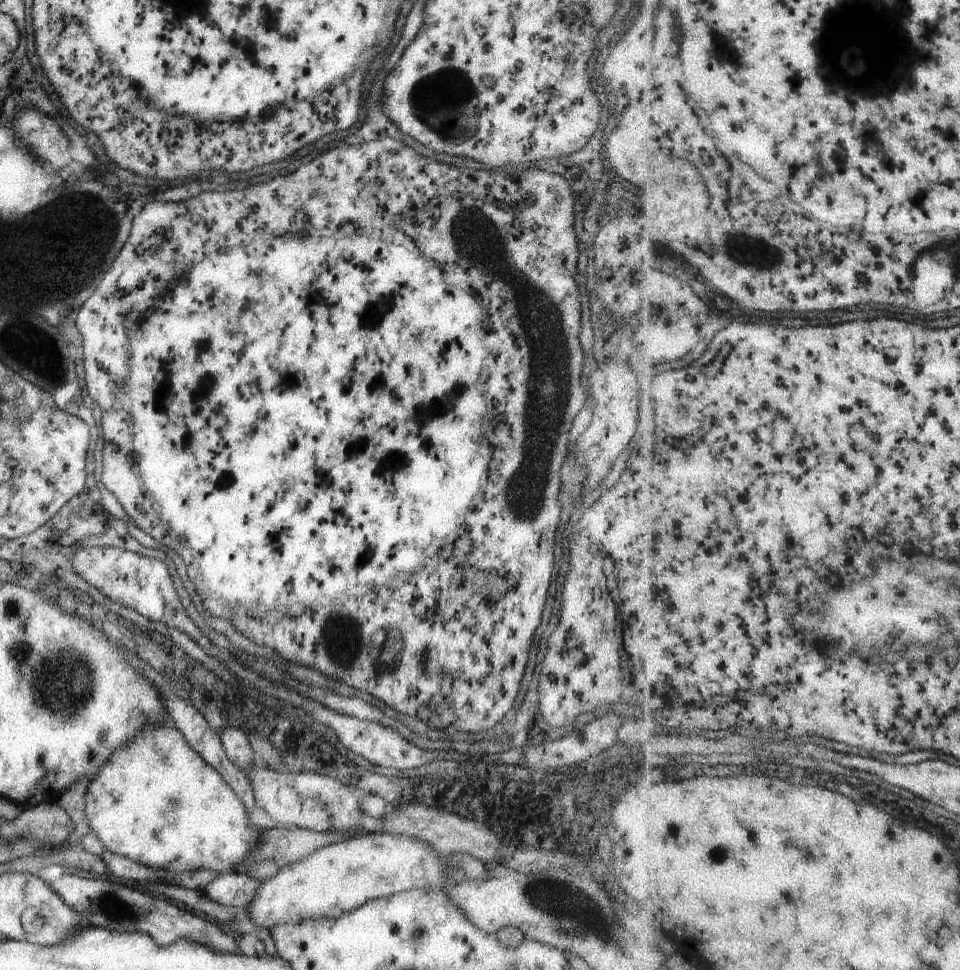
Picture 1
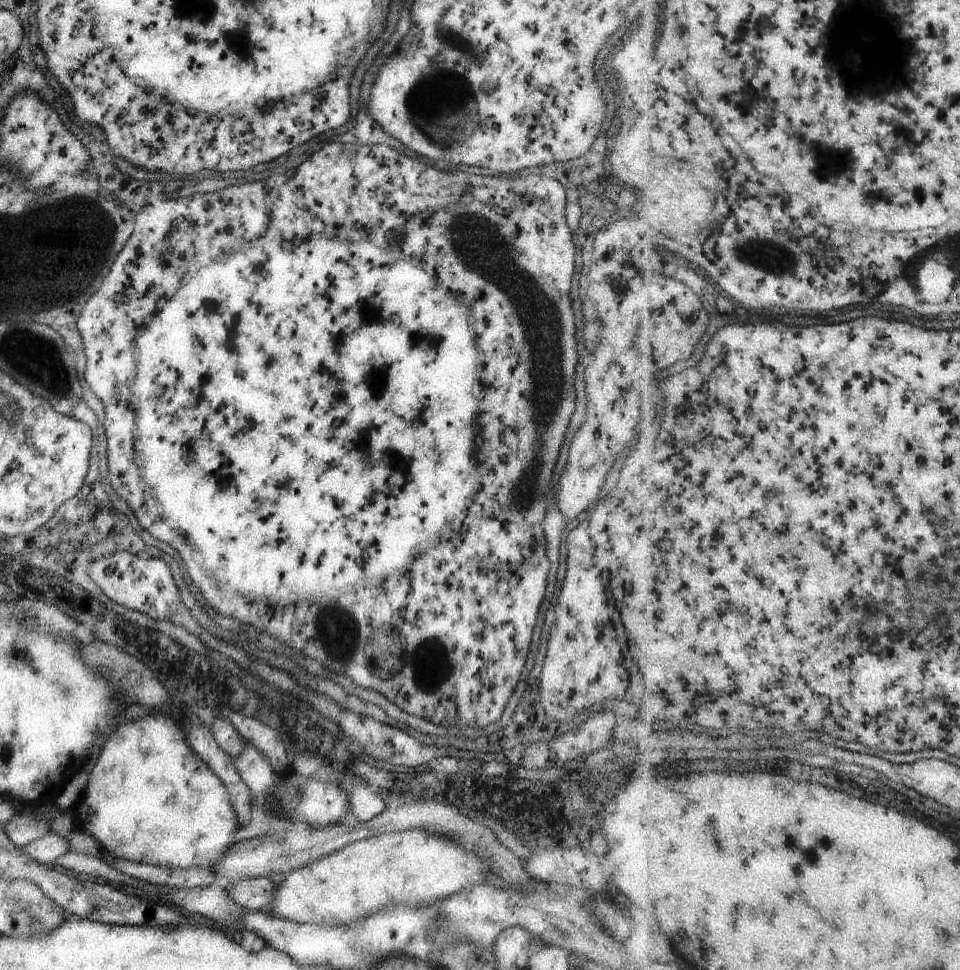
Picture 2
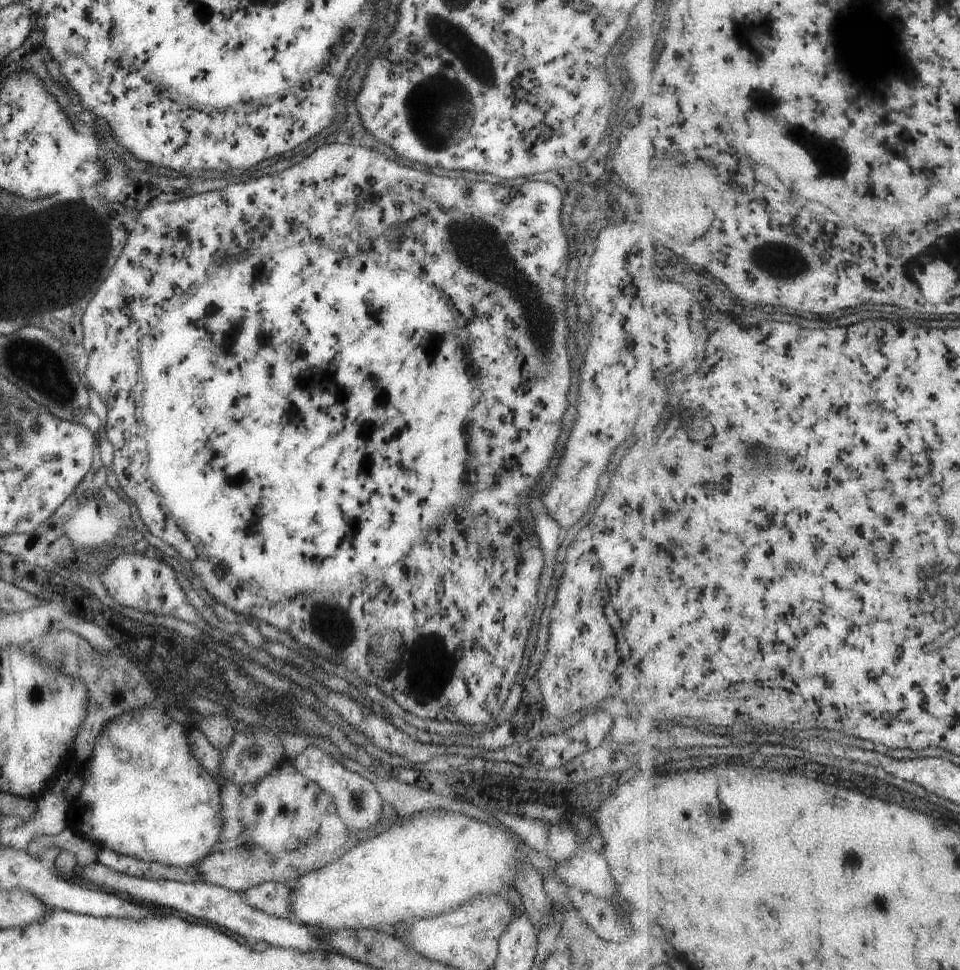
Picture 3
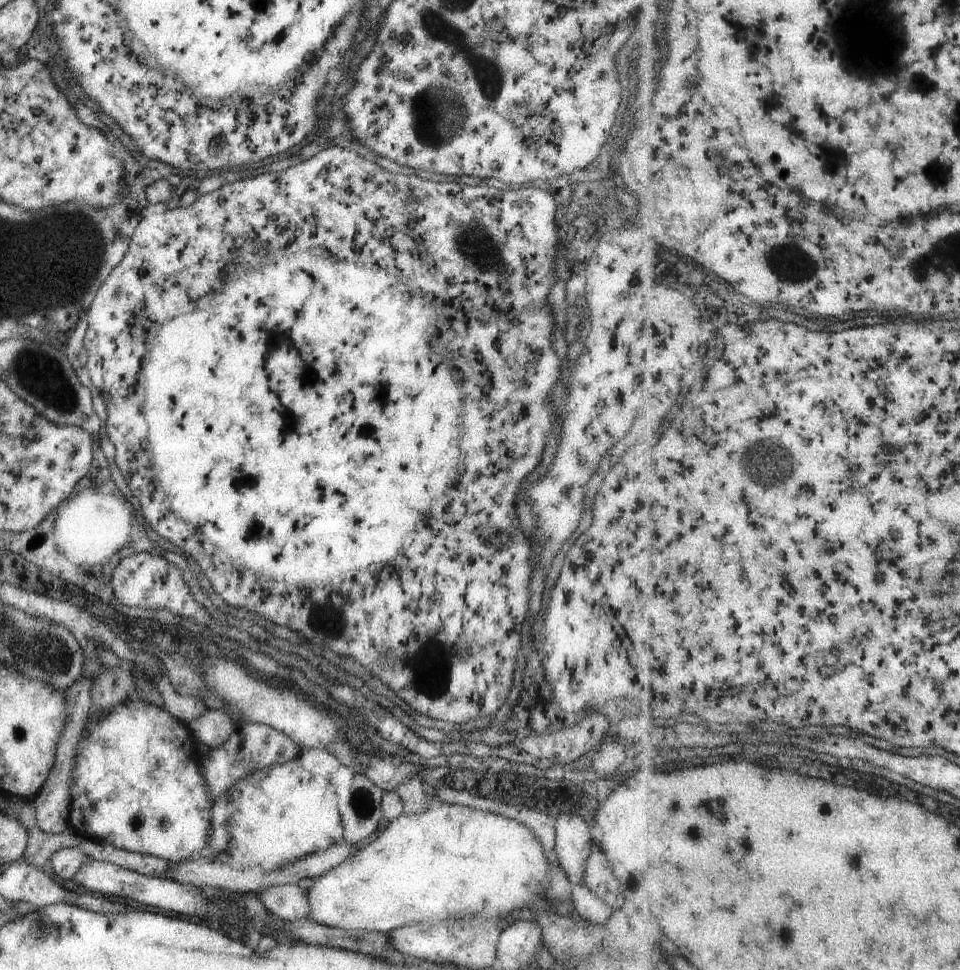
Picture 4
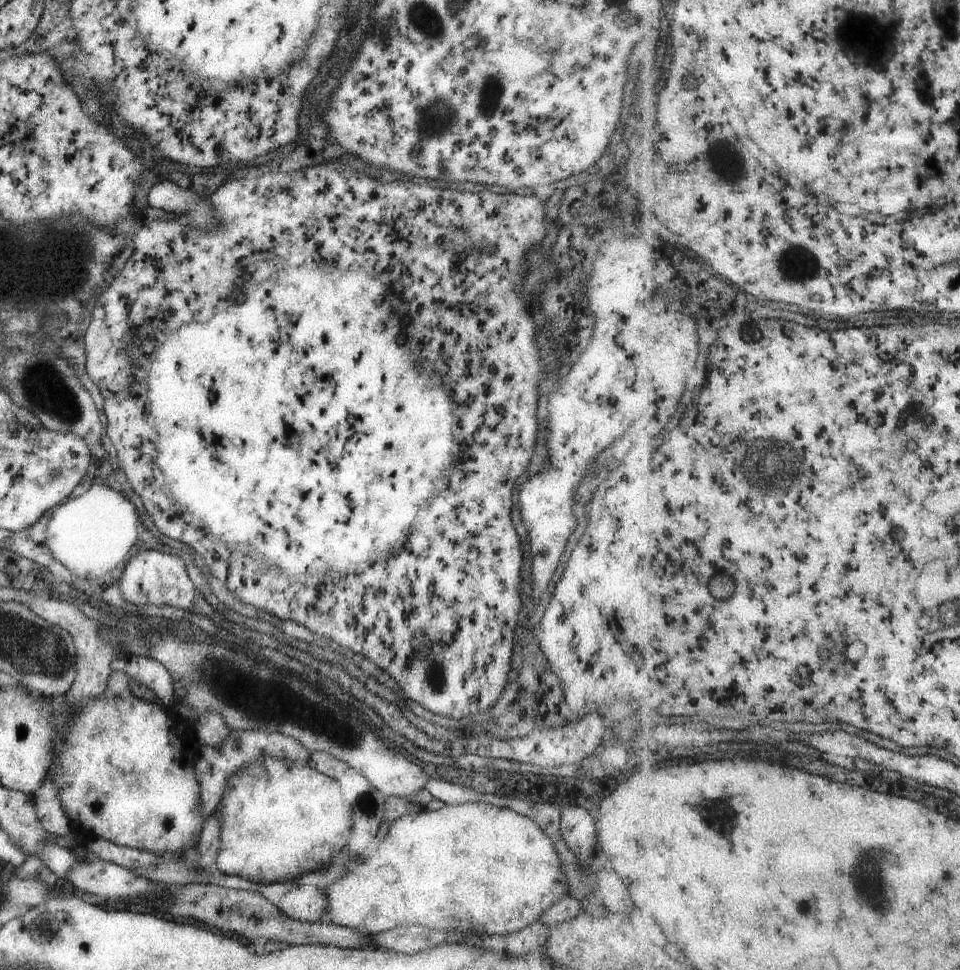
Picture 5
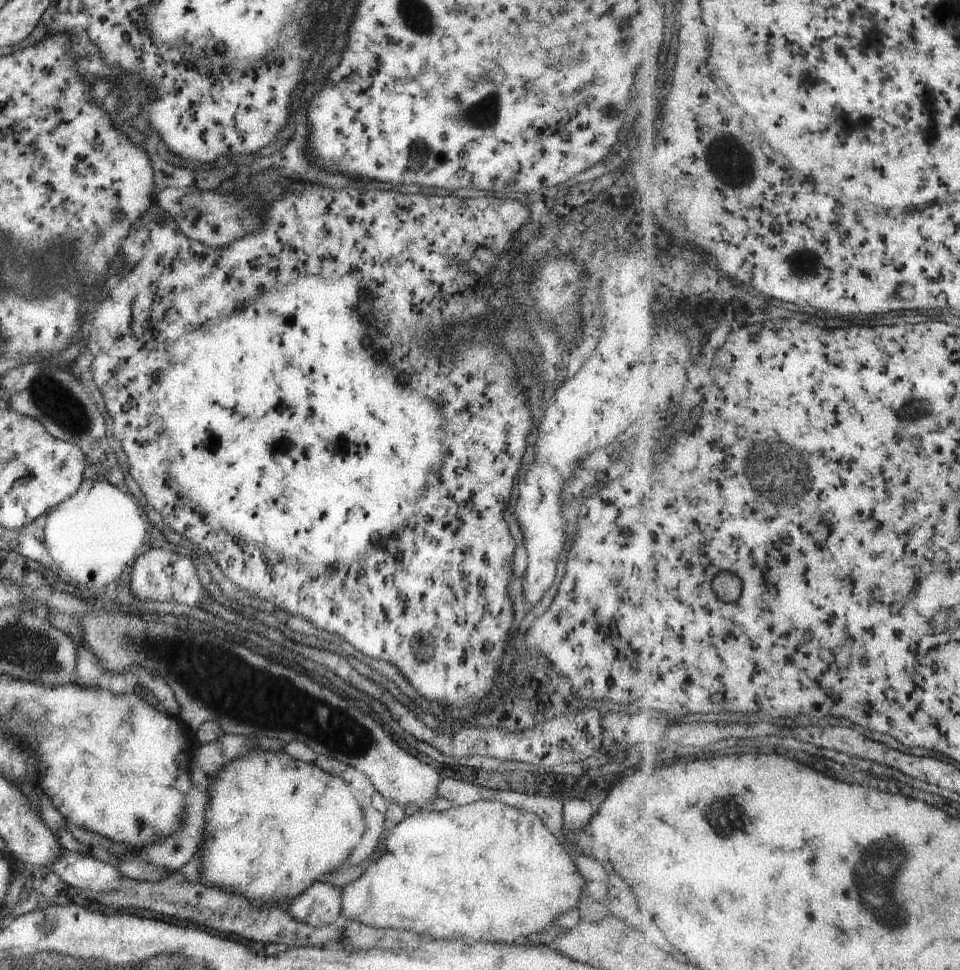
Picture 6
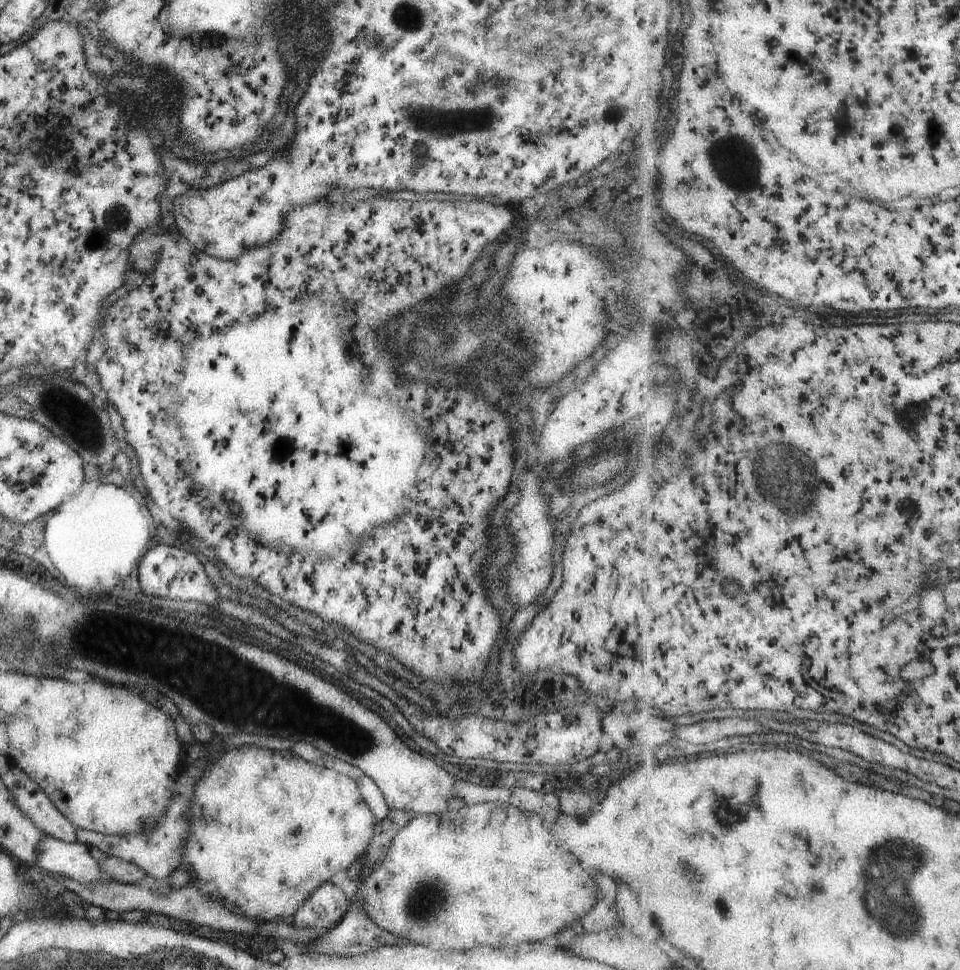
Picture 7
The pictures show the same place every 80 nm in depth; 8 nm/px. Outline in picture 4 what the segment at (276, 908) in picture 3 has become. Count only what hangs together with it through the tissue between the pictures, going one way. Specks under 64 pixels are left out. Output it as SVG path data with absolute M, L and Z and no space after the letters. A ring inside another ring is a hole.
M279 885L269 887L265 893L255 896L267 912L282 921L291 921L308 916L307 894L298 885Z

